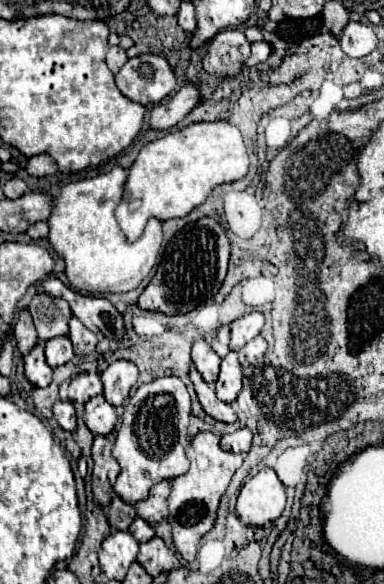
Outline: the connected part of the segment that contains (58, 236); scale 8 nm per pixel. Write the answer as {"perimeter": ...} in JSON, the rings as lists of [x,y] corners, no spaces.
{"perimeter":[[[115,166],[111,172],[95,178],[69,182],[61,188],[59,196],[51,200],[51,216],[47,220],[47,240],[53,252],[65,262],[65,276],[73,288],[87,294],[111,294],[129,292],[141,284],[157,262],[159,246],[163,240],[161,222],[151,218],[145,226],[143,236],[127,244],[123,232],[115,220],[115,206],[123,196],[127,172]]]}

